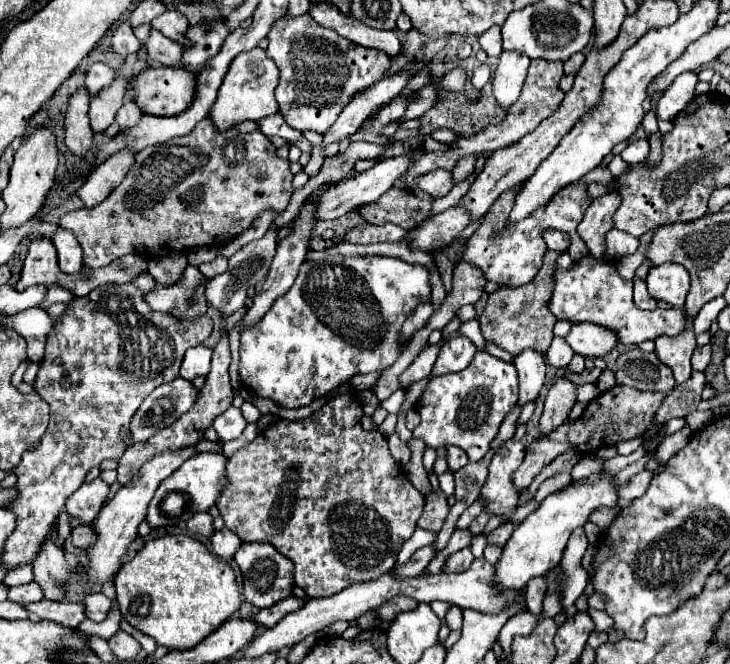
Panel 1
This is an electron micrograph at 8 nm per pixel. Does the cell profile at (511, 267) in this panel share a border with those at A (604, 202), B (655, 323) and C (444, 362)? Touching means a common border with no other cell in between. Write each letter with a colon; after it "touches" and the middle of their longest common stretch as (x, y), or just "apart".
A: touches (578, 233)
B: touches (581, 257)
C: apart

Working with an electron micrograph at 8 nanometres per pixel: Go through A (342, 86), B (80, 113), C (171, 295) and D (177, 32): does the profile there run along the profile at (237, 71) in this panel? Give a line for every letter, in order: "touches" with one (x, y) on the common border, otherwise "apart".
A: touches (278, 78)
B: apart
C: apart
D: apart

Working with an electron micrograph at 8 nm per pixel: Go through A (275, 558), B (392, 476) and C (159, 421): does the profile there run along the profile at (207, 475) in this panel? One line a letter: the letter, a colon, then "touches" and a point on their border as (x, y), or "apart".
A: apart
B: touches (224, 484)
C: apart

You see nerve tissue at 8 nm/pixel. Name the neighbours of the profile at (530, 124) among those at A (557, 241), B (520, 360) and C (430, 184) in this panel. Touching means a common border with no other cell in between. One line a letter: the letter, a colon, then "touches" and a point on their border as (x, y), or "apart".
A: apart
B: apart
C: touches (427, 173)

